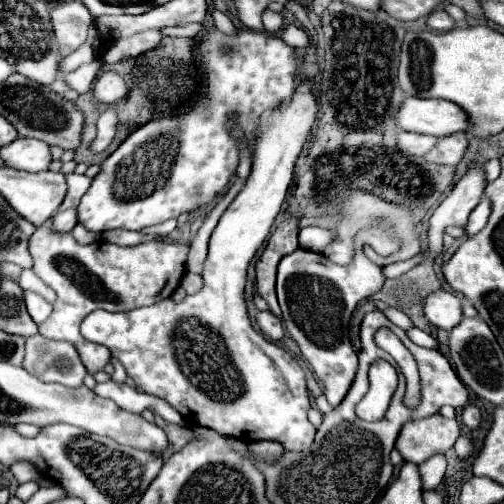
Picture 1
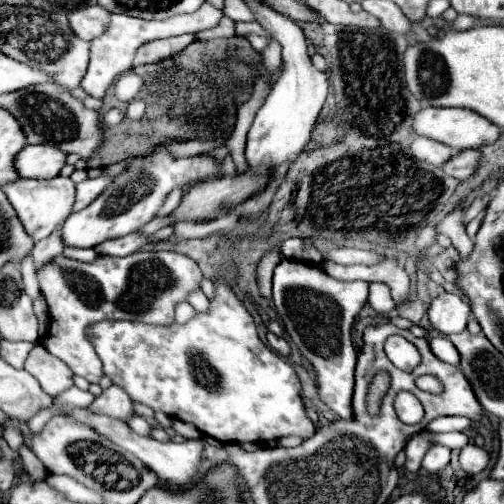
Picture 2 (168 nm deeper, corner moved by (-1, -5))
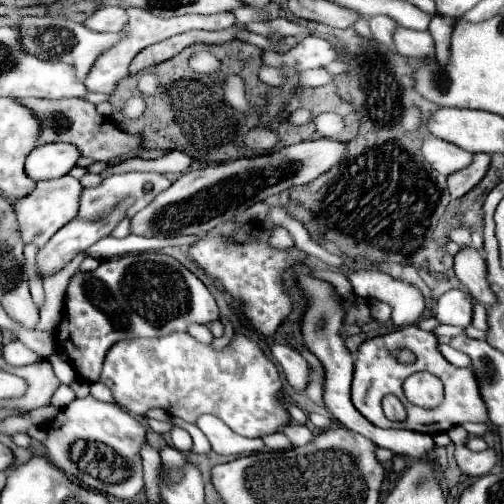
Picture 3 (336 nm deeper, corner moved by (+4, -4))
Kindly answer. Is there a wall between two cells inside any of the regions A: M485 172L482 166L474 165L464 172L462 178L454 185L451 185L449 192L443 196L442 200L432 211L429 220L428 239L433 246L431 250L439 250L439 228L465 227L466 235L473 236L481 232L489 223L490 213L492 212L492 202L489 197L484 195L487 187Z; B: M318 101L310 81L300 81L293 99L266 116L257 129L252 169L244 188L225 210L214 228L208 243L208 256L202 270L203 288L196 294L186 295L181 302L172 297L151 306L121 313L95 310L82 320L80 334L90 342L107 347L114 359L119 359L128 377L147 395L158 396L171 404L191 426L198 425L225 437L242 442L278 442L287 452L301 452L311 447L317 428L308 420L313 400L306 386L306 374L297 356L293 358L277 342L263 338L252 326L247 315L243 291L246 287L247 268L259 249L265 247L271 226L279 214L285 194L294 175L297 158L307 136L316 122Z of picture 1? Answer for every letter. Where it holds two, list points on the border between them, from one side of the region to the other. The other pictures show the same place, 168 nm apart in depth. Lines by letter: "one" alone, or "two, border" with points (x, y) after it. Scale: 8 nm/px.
A: two, border (484, 195), (468, 215), (464, 226)
B: one

